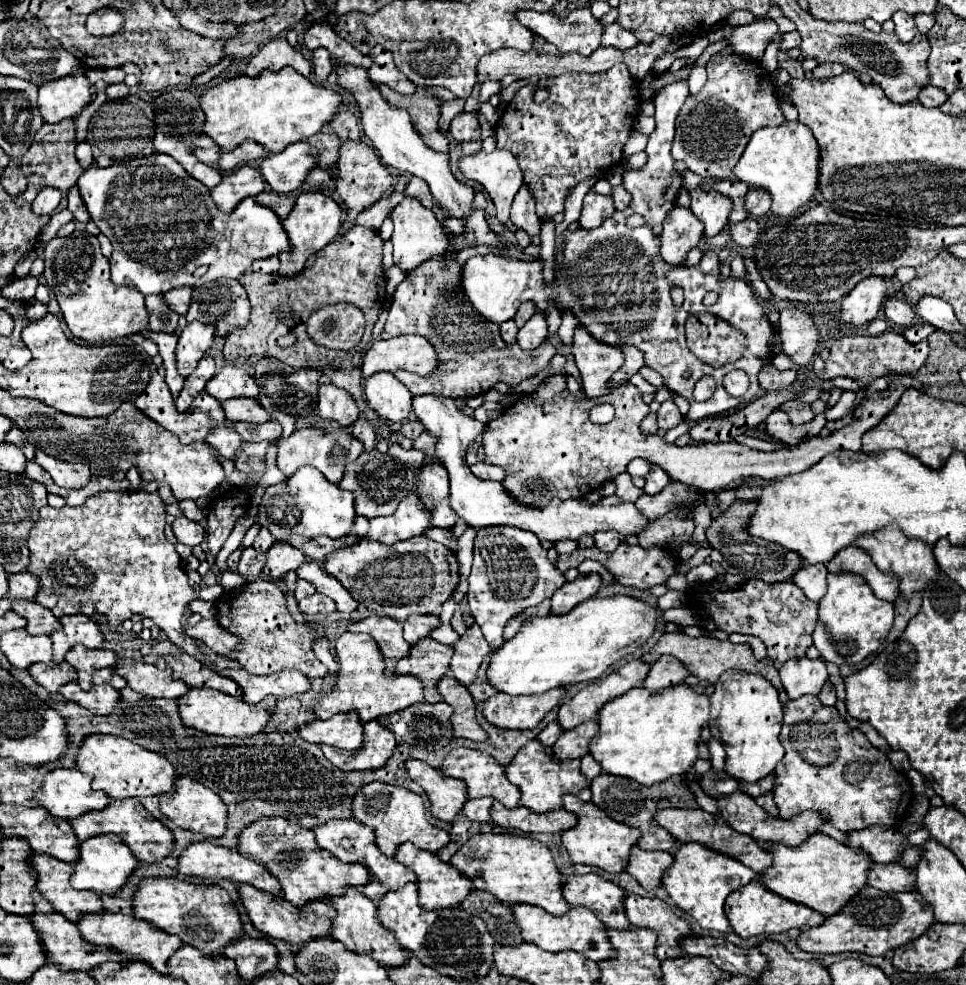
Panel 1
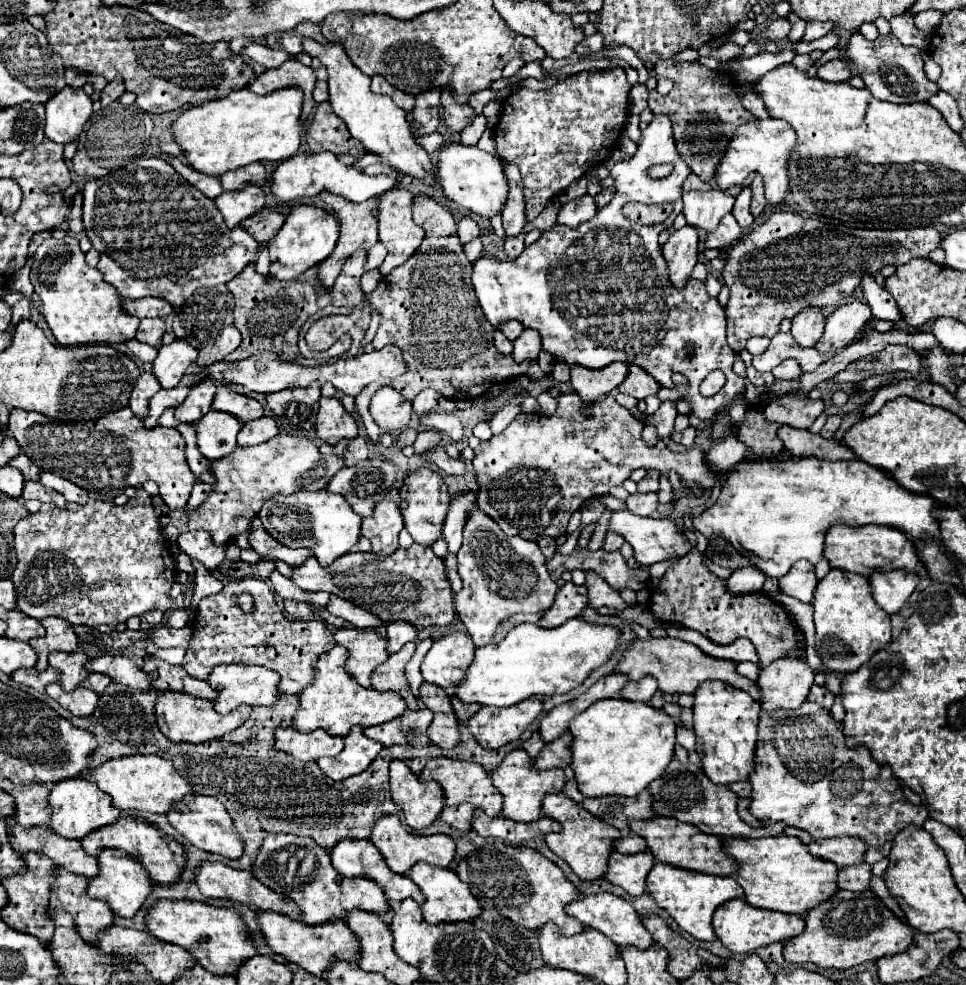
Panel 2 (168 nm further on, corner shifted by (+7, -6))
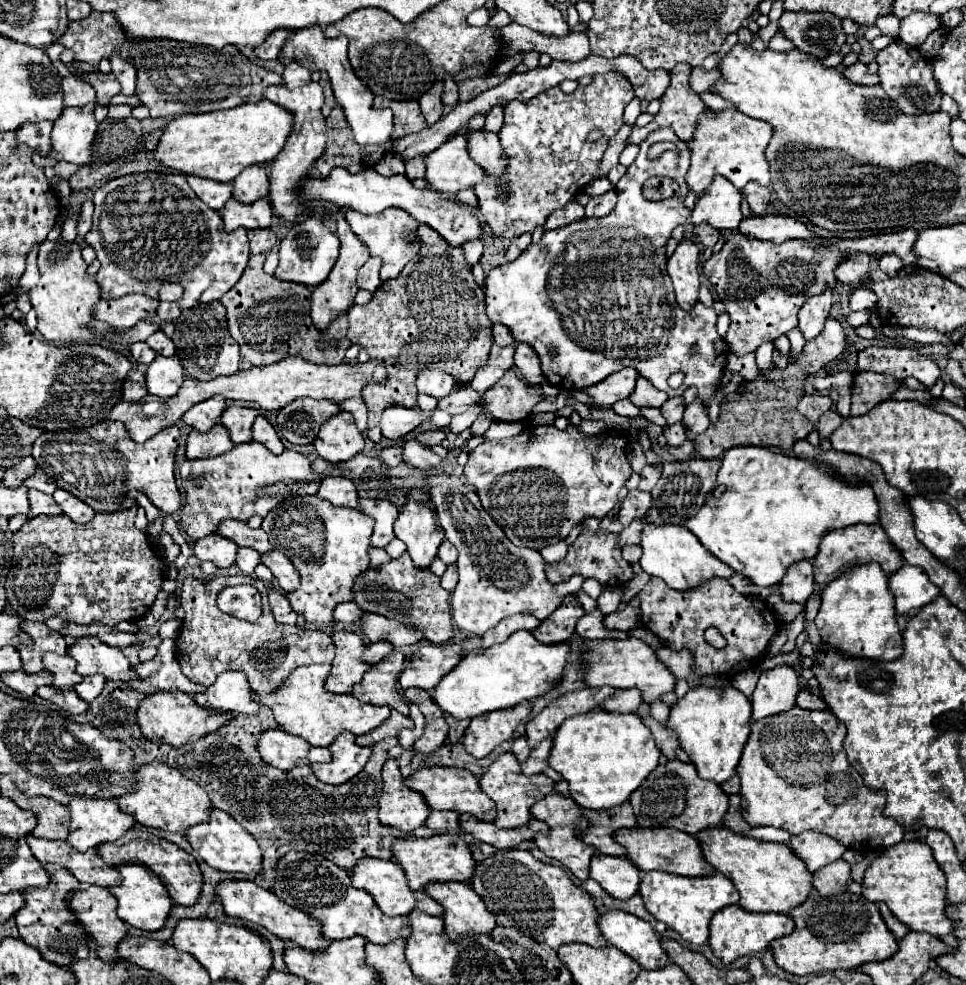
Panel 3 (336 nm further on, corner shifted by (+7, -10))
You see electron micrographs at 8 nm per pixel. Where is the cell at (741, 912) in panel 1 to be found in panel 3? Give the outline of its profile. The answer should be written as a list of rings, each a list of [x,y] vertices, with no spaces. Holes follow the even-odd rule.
[[[726,906],[718,910],[712,918],[708,942],[716,958],[720,958],[724,964],[730,964],[744,954],[766,950],[772,944],[772,940],[782,938],[792,930],[794,930],[794,920],[788,914],[750,914],[740,906]]]

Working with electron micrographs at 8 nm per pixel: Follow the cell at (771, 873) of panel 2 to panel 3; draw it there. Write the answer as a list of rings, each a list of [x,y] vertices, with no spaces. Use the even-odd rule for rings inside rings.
[[[724,826],[702,830],[702,834],[696,834],[696,838],[700,840],[706,860],[734,882],[740,892],[740,906],[748,912],[790,914],[790,910],[806,902],[806,898],[814,890],[814,874],[808,872],[806,864],[786,844],[762,842],[750,836],[740,836]]]

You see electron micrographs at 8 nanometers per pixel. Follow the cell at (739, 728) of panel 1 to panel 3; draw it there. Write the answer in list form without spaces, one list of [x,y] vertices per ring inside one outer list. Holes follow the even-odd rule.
[[[696,686],[688,690],[686,696],[680,698],[672,708],[670,726],[678,732],[680,746],[692,758],[698,776],[722,784],[736,774],[736,766],[750,736],[752,722],[750,716],[752,716],[750,700],[734,686],[724,688]]]

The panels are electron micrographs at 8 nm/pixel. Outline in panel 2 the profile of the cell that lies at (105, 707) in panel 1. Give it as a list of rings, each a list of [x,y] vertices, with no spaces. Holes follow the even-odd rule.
[[[50,684],[50,686],[46,686],[46,694],[50,698],[54,698],[60,706],[70,710],[74,716],[90,716],[98,702],[98,694],[94,694],[86,688],[80,688],[80,686],[78,686],[78,690],[64,692],[58,684]]]

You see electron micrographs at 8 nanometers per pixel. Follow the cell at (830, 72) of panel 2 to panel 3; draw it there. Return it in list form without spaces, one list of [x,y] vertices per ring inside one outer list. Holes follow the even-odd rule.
[[[856,62],[842,70],[842,76],[854,84],[878,84],[878,74],[868,74],[866,64]]]

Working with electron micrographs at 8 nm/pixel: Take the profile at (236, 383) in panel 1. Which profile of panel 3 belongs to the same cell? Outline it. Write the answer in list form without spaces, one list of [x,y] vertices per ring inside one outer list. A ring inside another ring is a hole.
[[[228,406],[222,414],[222,424],[228,428],[230,438],[234,444],[242,444],[250,440],[250,426],[260,412],[256,408],[242,408],[242,406]]]

